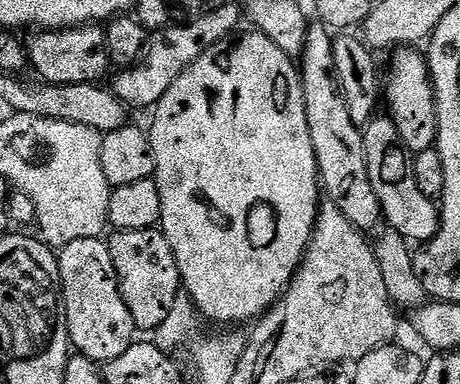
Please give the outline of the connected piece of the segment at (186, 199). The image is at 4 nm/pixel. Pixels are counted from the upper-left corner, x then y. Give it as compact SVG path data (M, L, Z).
M260 31L253 32L246 33L243 37L235 36L205 49L200 59L196 59L192 67L183 71L180 79L176 79L176 83L172 83L172 87L168 87L157 105L153 106L154 122L148 128L154 156L152 179L158 184L160 191L161 231L174 252L181 284L190 294L201 316L207 322L215 321L218 327L238 327L242 325L241 321L257 322L259 317L264 316L278 302L282 292L290 286L290 280L294 278L294 273L306 253L320 204L318 164L316 151L312 147L312 135L308 131L308 115L304 111L304 91L299 66L295 62L293 65L290 62L293 61L291 54L280 51L280 47L272 43L272 39L268 39L268 35Z

